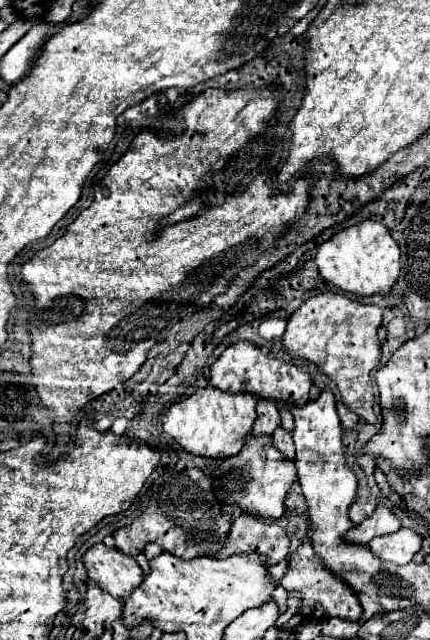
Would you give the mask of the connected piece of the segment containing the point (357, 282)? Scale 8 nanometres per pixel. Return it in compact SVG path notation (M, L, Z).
M364 219L348 229L334 233L326 243L322 243L316 253L316 263L324 281L348 293L360 297L374 293L386 295L400 275L400 247L382 223Z

